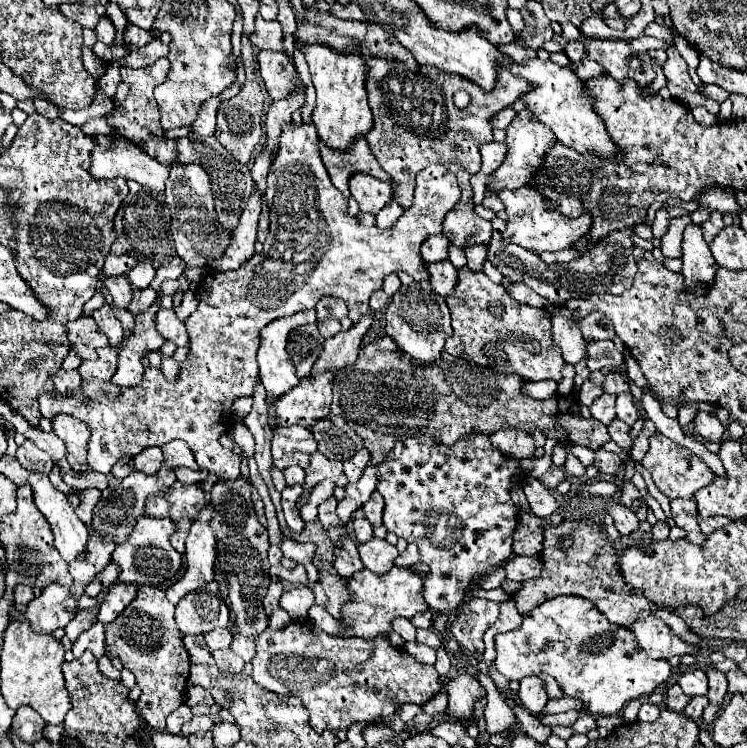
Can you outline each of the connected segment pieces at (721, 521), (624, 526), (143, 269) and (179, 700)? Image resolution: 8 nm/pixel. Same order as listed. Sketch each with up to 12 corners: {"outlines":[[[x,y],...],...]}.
{"outlines":[[[723,516],[699,518],[703,534],[713,534],[715,530],[729,524]],[[611,506],[609,514],[623,536],[639,528],[635,512]],[[139,262],[129,274],[135,288],[147,288],[155,278],[149,262]],[[157,586],[105,626],[157,732],[185,702],[189,654]]]}

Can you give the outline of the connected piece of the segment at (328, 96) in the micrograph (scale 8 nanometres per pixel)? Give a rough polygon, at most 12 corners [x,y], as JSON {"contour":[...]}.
{"contour":[[307,44],[325,146],[349,152],[373,128],[365,60]]}

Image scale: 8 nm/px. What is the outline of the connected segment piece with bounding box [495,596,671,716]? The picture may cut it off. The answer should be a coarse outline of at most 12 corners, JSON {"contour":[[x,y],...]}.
{"contour":[[545,600],[497,634],[495,668],[545,672],[595,716],[671,674],[589,600]]}

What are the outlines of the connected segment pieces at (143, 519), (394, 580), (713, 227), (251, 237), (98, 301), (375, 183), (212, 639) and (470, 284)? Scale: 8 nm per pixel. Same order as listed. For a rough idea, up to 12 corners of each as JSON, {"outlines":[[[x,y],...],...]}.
{"outlines":[[[141,514],[113,560],[125,584],[163,584],[181,568],[173,520]],[[393,566],[347,580],[339,636],[373,640],[427,610],[423,576]],[[711,212],[709,220],[701,224],[705,242],[725,228],[721,212]],[[253,184],[233,240],[213,270],[235,270],[255,254],[261,192]],[[97,290],[85,303],[83,315],[90,316],[105,303],[104,295]],[[355,174],[349,188],[361,212],[377,214],[391,200],[391,186]],[[227,628],[207,632],[207,648],[211,652],[229,648],[233,636]],[[459,270],[445,352],[527,380],[565,366],[545,308]]]}

